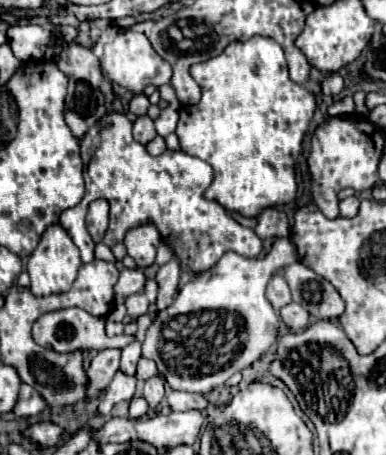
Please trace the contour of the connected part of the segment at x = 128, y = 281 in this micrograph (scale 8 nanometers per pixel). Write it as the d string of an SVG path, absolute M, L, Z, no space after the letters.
M124 268L114 286L114 300L122 300L122 298L128 298L130 294L140 292L144 288L144 282L146 278L140 268Z

